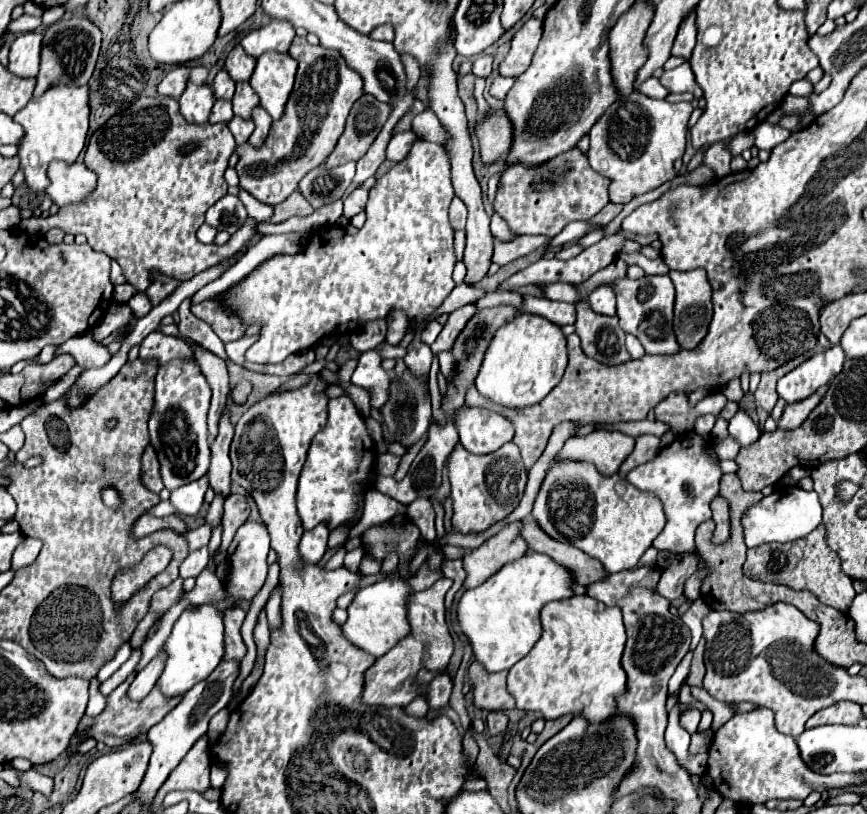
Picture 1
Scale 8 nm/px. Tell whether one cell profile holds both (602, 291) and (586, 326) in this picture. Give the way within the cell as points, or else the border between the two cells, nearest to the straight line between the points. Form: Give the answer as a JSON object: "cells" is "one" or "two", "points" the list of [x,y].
{"cells":"two","points":[[587,299],[587,302],[589,303],[589,306],[593,309],[593,312],[596,312],[597,314],[603,316],[610,317],[616,315]]}

